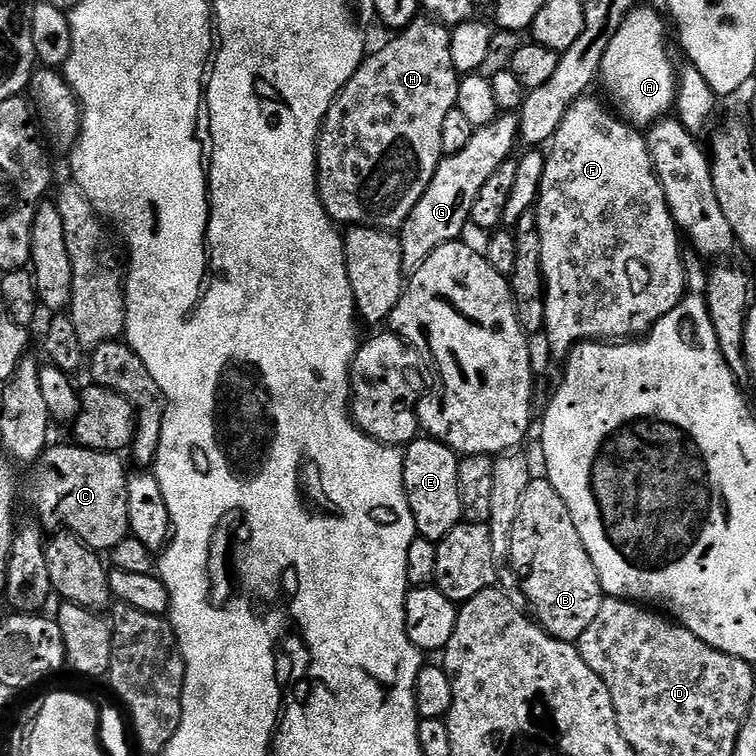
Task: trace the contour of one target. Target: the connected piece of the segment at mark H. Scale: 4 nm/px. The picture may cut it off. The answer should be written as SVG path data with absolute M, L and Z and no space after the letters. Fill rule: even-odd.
M417 18L413 24L399 29L396 36L385 48L380 48L376 53L365 55L359 70L346 82L346 86L338 94L338 98L330 106L328 116L320 128L320 141L316 143L316 185L320 188L320 201L328 216L340 226L359 226L361 228L378 228L381 230L398 230L410 218L410 210L418 206L418 198L426 194L434 174L438 170L441 160L444 159L442 150L442 126L446 122L446 114L456 108L458 102L458 86L462 76L456 71L454 61L450 59L451 31L439 20L431 18Z

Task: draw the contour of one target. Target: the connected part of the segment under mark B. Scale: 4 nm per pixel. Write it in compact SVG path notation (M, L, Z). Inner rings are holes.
M534 478L526 486L522 510L518 510L512 531L510 567L522 594L526 594L536 623L555 640L579 642L606 597L598 570L594 570L594 562L590 562L590 554L586 554L586 546L578 538L566 502L562 502L558 490L546 478Z

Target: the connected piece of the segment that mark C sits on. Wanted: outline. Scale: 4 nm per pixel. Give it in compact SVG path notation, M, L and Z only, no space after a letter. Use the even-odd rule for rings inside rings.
M75 443L60 444L45 448L44 453L36 461L32 472L32 500L36 503L39 523L45 529L64 529L77 536L89 548L104 554L118 542L122 542L130 533L128 515L126 514L126 486L128 485L129 469L124 469L121 457L114 452L95 452L82 448Z

